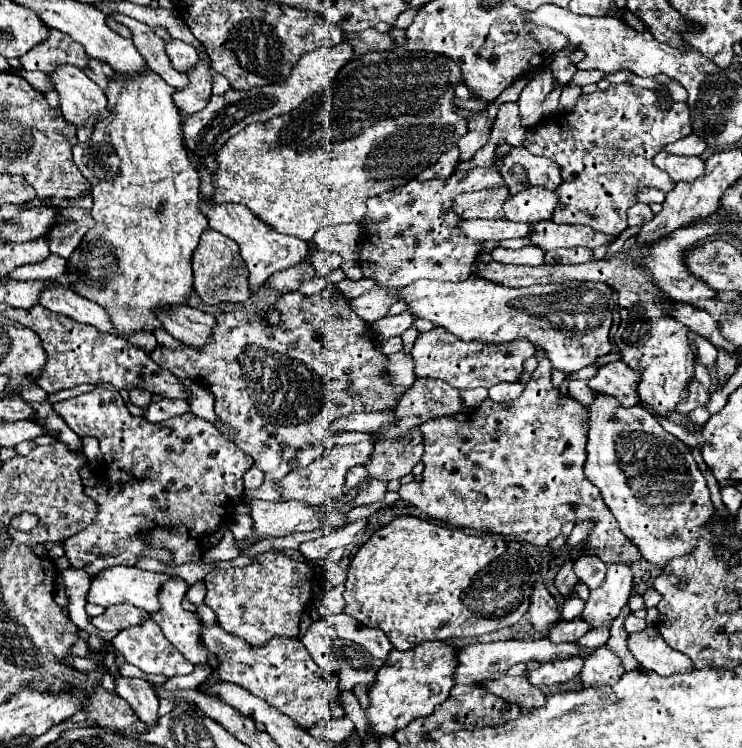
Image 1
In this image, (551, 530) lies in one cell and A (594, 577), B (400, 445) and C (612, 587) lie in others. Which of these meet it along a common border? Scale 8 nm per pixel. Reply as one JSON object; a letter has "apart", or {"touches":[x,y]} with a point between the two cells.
{"A":{"touches":[594,555]},"B":{"touches":[422,442]},"C":{"touches":[619,562]}}

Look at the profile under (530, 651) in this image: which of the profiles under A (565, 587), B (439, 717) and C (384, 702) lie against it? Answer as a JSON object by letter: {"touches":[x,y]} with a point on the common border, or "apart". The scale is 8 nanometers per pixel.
{"A":"apart","B":{"touches":[468,684]},"C":{"touches":[456,666]}}

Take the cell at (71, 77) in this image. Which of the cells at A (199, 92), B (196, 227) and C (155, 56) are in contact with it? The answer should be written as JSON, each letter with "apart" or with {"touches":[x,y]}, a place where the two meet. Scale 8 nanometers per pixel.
{"A":"apart","B":{"touches":[107,106]},"C":"apart"}

